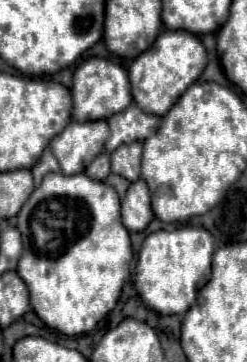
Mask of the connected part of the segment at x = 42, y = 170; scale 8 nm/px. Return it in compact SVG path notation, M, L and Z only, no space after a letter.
M49 148L43 152L41 160L31 168L31 172L35 174L35 184L37 184L37 186L41 184L43 176L45 176L47 172L59 172L59 164L57 164L57 160L55 160L55 156L51 154Z

